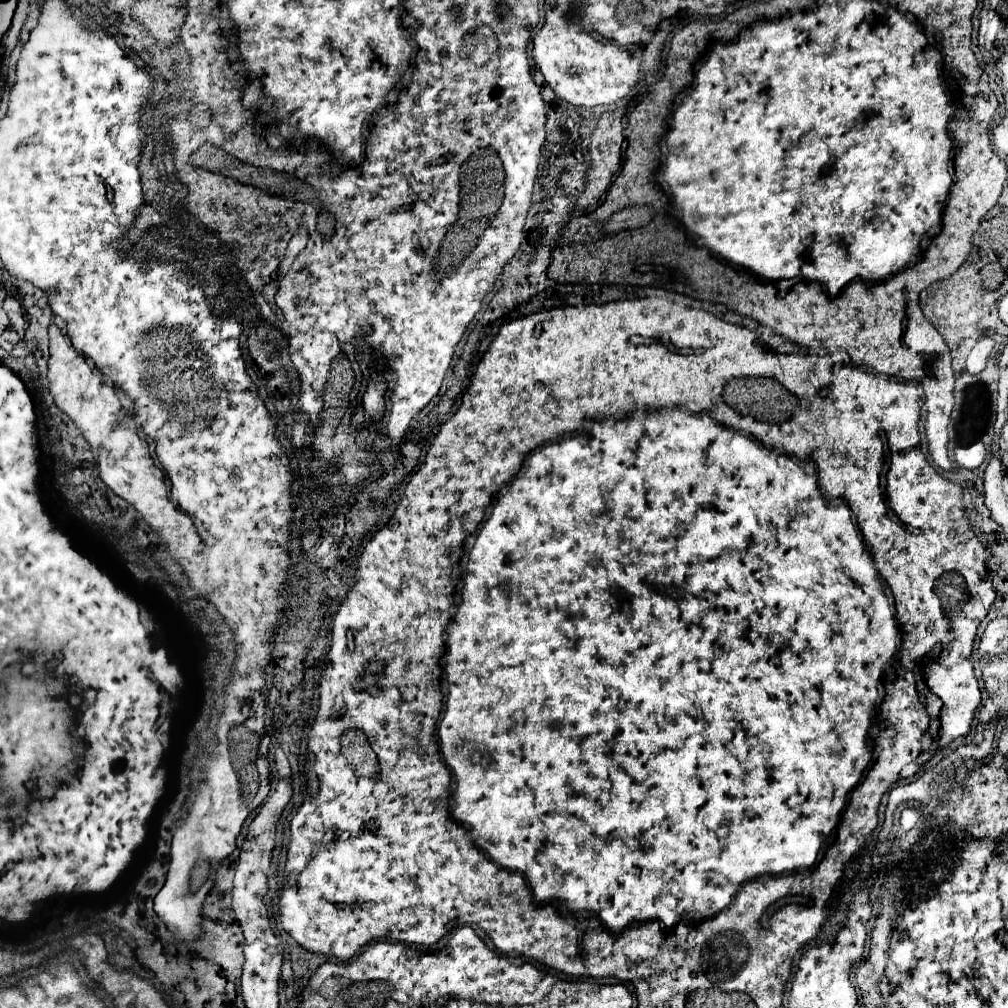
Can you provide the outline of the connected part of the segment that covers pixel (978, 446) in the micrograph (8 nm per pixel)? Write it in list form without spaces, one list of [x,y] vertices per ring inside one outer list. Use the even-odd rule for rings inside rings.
[[[975,441],[967,447],[957,447],[957,449],[961,451],[961,467],[965,469],[977,469],[987,455],[987,449],[981,441]]]

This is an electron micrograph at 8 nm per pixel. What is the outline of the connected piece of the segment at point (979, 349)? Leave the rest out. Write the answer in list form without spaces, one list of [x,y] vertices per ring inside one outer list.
[[[983,337],[983,339],[973,347],[973,351],[971,351],[969,357],[967,357],[967,371],[973,373],[973,375],[975,375],[975,373],[981,373],[981,371],[985,369],[985,363],[987,363],[987,359],[989,359],[991,349],[993,349],[993,341]]]

